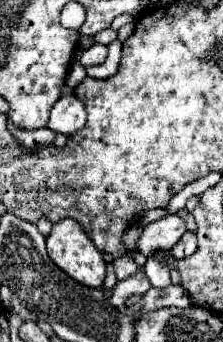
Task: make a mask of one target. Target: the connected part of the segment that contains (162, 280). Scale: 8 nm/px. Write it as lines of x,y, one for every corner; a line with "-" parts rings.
147,258
145,274
147,274
147,278
149,278
151,286
155,286
155,288
169,288
169,286
173,286
173,284
171,284
171,278
169,278
167,268
159,266
153,258

